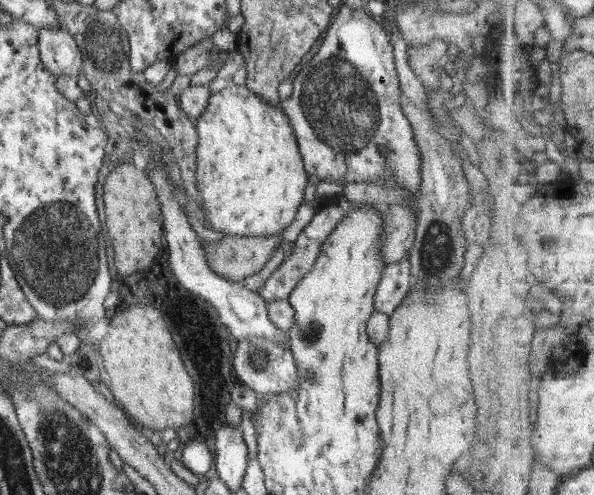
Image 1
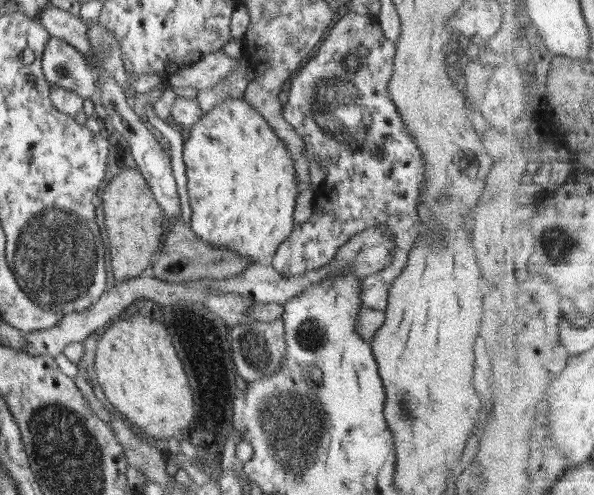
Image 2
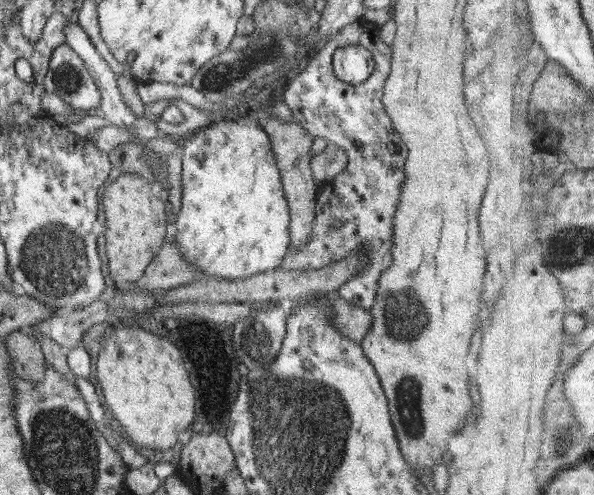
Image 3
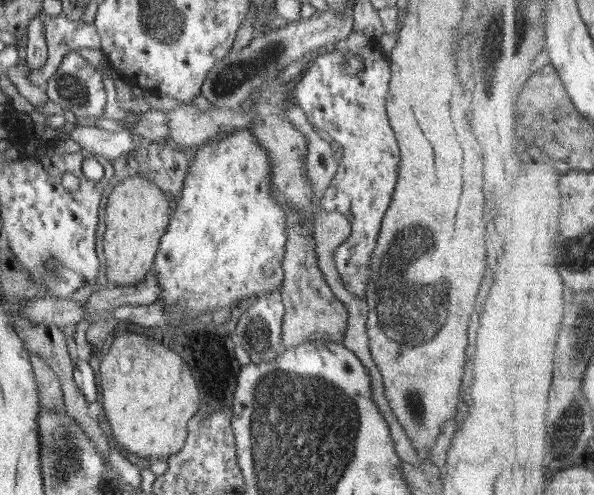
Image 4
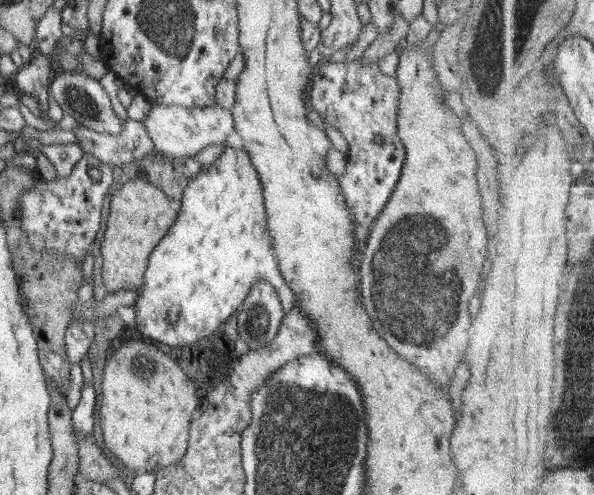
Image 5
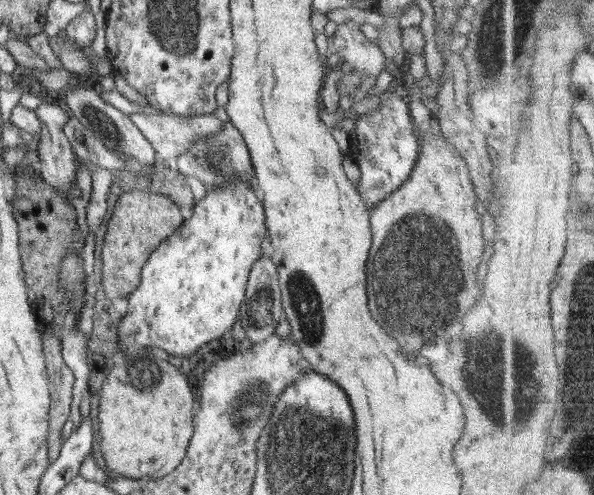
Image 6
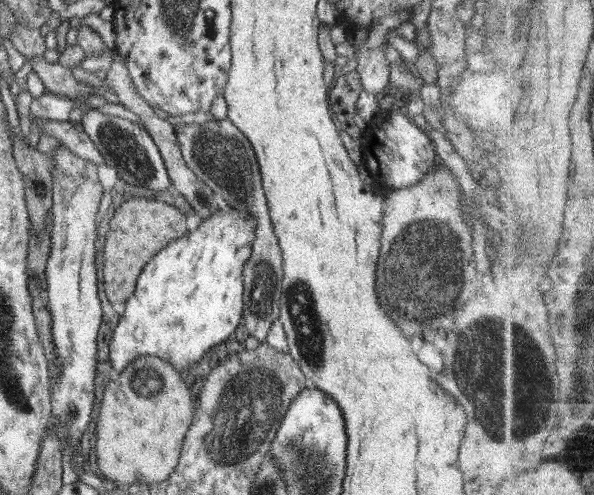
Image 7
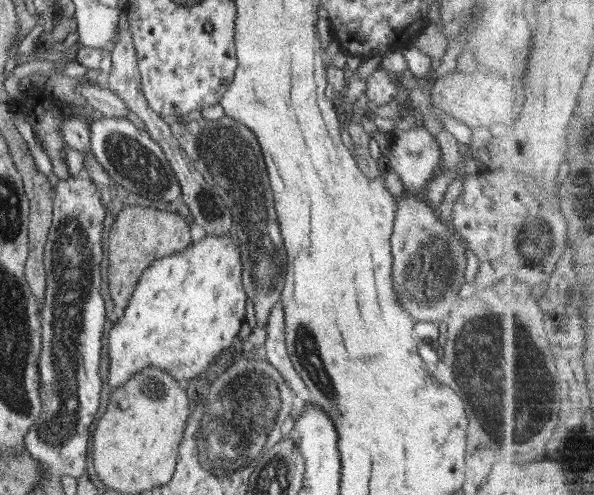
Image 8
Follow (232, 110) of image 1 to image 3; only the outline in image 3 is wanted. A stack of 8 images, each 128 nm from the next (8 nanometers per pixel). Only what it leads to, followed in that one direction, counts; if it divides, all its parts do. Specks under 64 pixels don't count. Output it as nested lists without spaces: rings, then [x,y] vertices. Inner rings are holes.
[[[254,115],[240,116],[236,120],[217,117],[193,138],[181,141],[181,146],[182,206],[174,216],[176,221],[172,221],[170,231],[182,258],[196,268],[196,273],[221,282],[281,267],[290,244],[290,210],[270,138]]]

